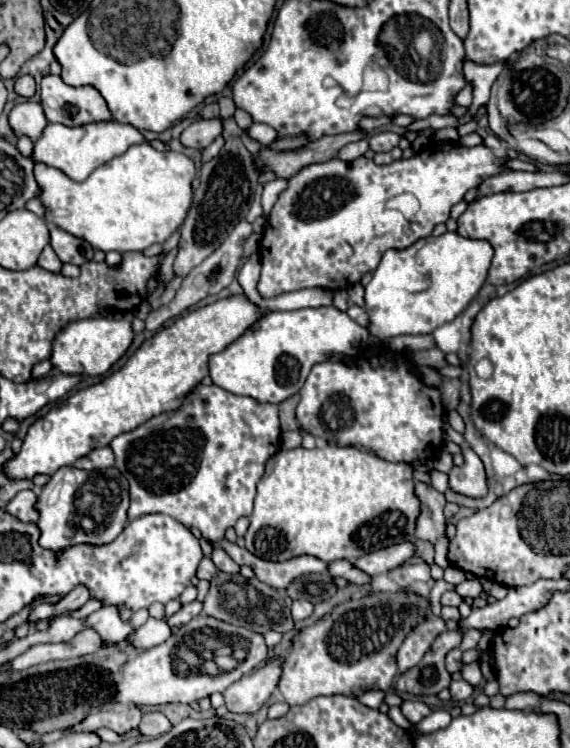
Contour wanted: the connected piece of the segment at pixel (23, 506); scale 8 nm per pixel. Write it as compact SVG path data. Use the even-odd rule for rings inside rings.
M25 489L25 491L19 491L11 501L9 505L5 507L11 515L15 515L17 519L25 521L25 523L31 523L31 521L37 521L39 519L39 513L35 513L35 501L37 501L37 495L35 491L31 489Z

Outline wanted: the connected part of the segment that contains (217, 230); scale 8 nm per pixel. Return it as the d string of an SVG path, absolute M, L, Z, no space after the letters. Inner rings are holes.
M225 119L223 125L225 125L223 129L225 147L221 149L219 157L215 157L213 161L201 167L199 171L201 185L193 193L193 205L181 229L179 253L173 263L173 269L177 275L187 275L193 267L197 267L203 259L207 259L225 241L225 237L229 235L229 229L235 227L243 211L249 213L249 205L253 203L257 187L259 187L253 157L241 143L243 131L237 127L233 119Z

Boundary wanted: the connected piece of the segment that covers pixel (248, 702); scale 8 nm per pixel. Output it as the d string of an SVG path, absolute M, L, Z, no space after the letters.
M281 657L267 661L255 673L241 677L225 689L225 705L233 713L255 713L275 691L281 677Z

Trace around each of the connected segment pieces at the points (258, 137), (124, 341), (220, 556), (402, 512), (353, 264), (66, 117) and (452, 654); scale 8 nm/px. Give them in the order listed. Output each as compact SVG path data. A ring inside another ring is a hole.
M253 123L253 125L247 129L247 133L249 133L255 141L259 141L261 145L271 145L271 143L275 143L275 141L279 139L279 135L275 133L275 129L271 129L269 125L261 125L261 123Z
M123 313L121 319L77 319L69 321L53 339L53 353L51 363L57 371L67 375L103 375L109 367L127 351L133 341L131 329L133 313Z
M215 549L211 559L213 559L213 563L217 565L219 571L223 571L223 573L239 573L239 565L223 549Z
M315 447L315 449L281 449L265 465L265 473L257 483L255 509L249 517L245 547L267 561L287 561L299 555L313 555L327 563L337 559L355 561L361 555L389 547L393 543L411 541L419 501L413 493L413 469L405 463L391 463L357 447Z
M435 143L417 155L393 161L391 165L375 165L373 159L367 157L357 157L355 161L339 161L335 157L331 161L301 169L289 179L289 187L279 195L279 201L269 213L263 241L259 243L261 277L257 291L261 297L269 299L307 287L339 291L359 283L363 273L377 269L387 249L405 249L417 239L431 235L437 223L445 223L449 219L451 207L459 203L469 189L481 185L481 181L487 177L501 173L505 169L505 161L507 157L497 157L485 143L477 147L463 147L461 143ZM399 193L413 193L419 199L421 207L411 221L405 219L399 211L385 209L387 199Z
M45 75L41 81L41 105L45 111L45 117L49 123L63 123L63 125L85 125L91 121L109 121L111 113L107 109L107 103L103 101L101 93L91 87L71 87L67 85L59 75Z
M451 649L449 653L447 653L447 671L449 673L455 673L459 667L461 667L461 649Z

